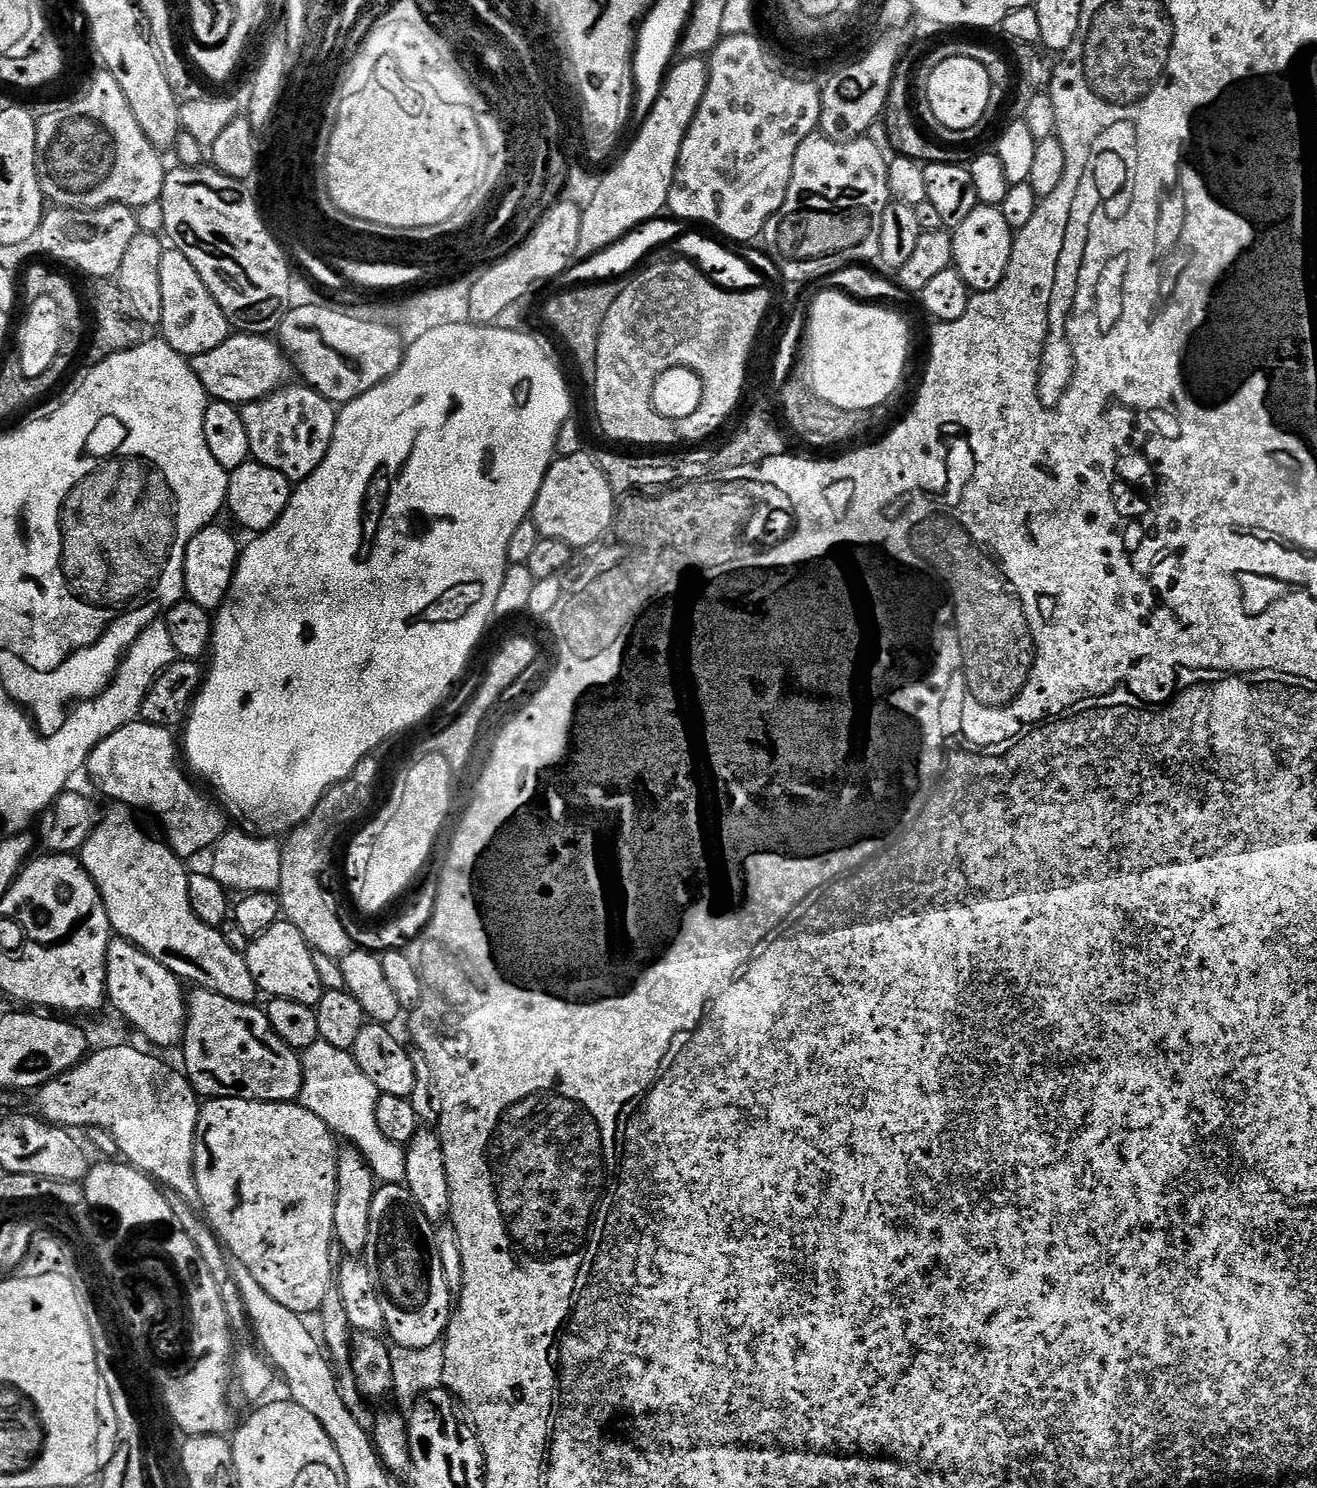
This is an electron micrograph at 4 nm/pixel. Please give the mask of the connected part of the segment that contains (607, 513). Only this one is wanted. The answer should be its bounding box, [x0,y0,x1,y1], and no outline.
[531,451,618,550]

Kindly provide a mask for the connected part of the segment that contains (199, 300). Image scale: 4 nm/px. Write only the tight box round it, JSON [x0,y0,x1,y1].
[159,250,230,358]

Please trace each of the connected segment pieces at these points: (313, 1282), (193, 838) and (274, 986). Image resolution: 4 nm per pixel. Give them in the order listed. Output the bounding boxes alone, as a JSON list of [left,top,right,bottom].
[[194,1098,338,1314],[86,718,226,858],[246,922,326,1006]]

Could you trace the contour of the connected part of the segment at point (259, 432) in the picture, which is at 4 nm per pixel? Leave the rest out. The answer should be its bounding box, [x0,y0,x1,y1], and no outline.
[240,382,338,482]

